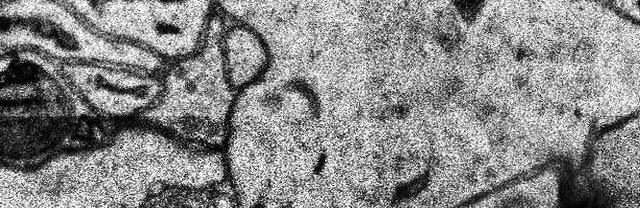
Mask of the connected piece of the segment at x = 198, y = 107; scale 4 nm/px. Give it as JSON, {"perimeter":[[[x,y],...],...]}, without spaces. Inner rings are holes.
{"perimeter":[[[214,16],[205,29],[205,39],[194,54],[180,59],[177,66],[163,78],[163,89],[159,100],[143,115],[146,127],[161,130],[177,141],[192,144],[197,148],[221,148],[228,143],[229,125],[237,103],[238,91],[227,76],[225,35],[227,22],[224,17]]]}

